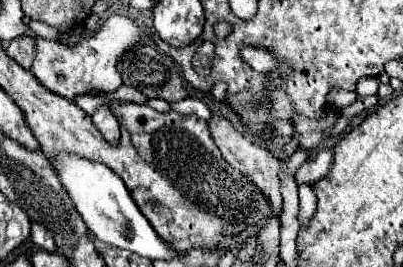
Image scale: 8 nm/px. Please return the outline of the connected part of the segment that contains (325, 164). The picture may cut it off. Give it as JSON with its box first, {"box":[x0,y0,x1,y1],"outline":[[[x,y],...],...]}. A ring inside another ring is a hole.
{"box":[296,148,334,186],"outline":[[[320,148],[314,156],[310,156],[296,172],[296,184],[308,184],[314,186],[320,178],[326,178],[326,174],[332,168],[334,154],[328,148]]]}

